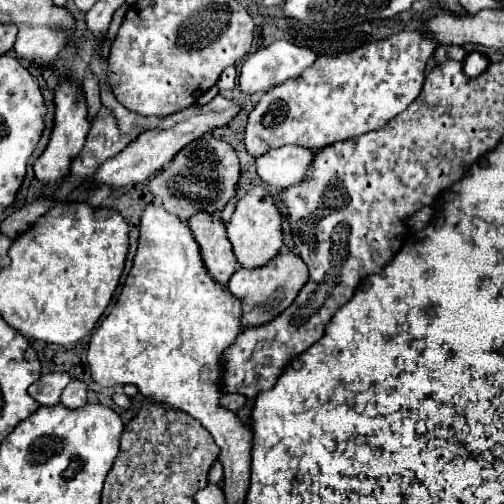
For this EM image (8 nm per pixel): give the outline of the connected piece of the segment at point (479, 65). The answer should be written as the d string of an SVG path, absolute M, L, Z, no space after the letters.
M479 52L467 54L467 58L465 58L465 62L463 62L463 72L465 72L465 76L469 76L469 78L481 76L487 68L489 68L489 60L487 60L487 56L483 56L483 54L479 54Z

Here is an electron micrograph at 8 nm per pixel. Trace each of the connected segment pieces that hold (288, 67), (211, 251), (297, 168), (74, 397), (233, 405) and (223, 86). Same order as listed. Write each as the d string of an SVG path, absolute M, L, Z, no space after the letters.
M277 40L273 44L269 44L267 48L257 50L255 54L249 54L241 66L241 74L239 74L239 88L241 92L253 92L253 94L263 94L269 92L271 88L275 88L277 84L283 84L285 80L297 78L301 76L301 72L309 66L313 66L313 62L317 60L317 54L309 48L299 48L287 40Z
M197 212L197 216L187 220L187 224L201 248L201 256L209 274L217 282L227 284L231 274L237 270L237 258L233 256L233 246L229 244L225 222L219 216Z
M283 146L259 156L255 160L255 168L267 188L275 194L279 188L291 188L305 180L313 156L315 152L311 148Z
M73 380L61 394L61 404L67 408L81 408L87 402L87 384L83 380Z
M225 394L225 400L221 400L227 408L231 410L239 410L243 404L247 404L247 396L241 394Z
M229 66L223 70L219 82L217 82L217 88L219 90L231 90L235 86L235 76L237 76L237 68L235 66Z

